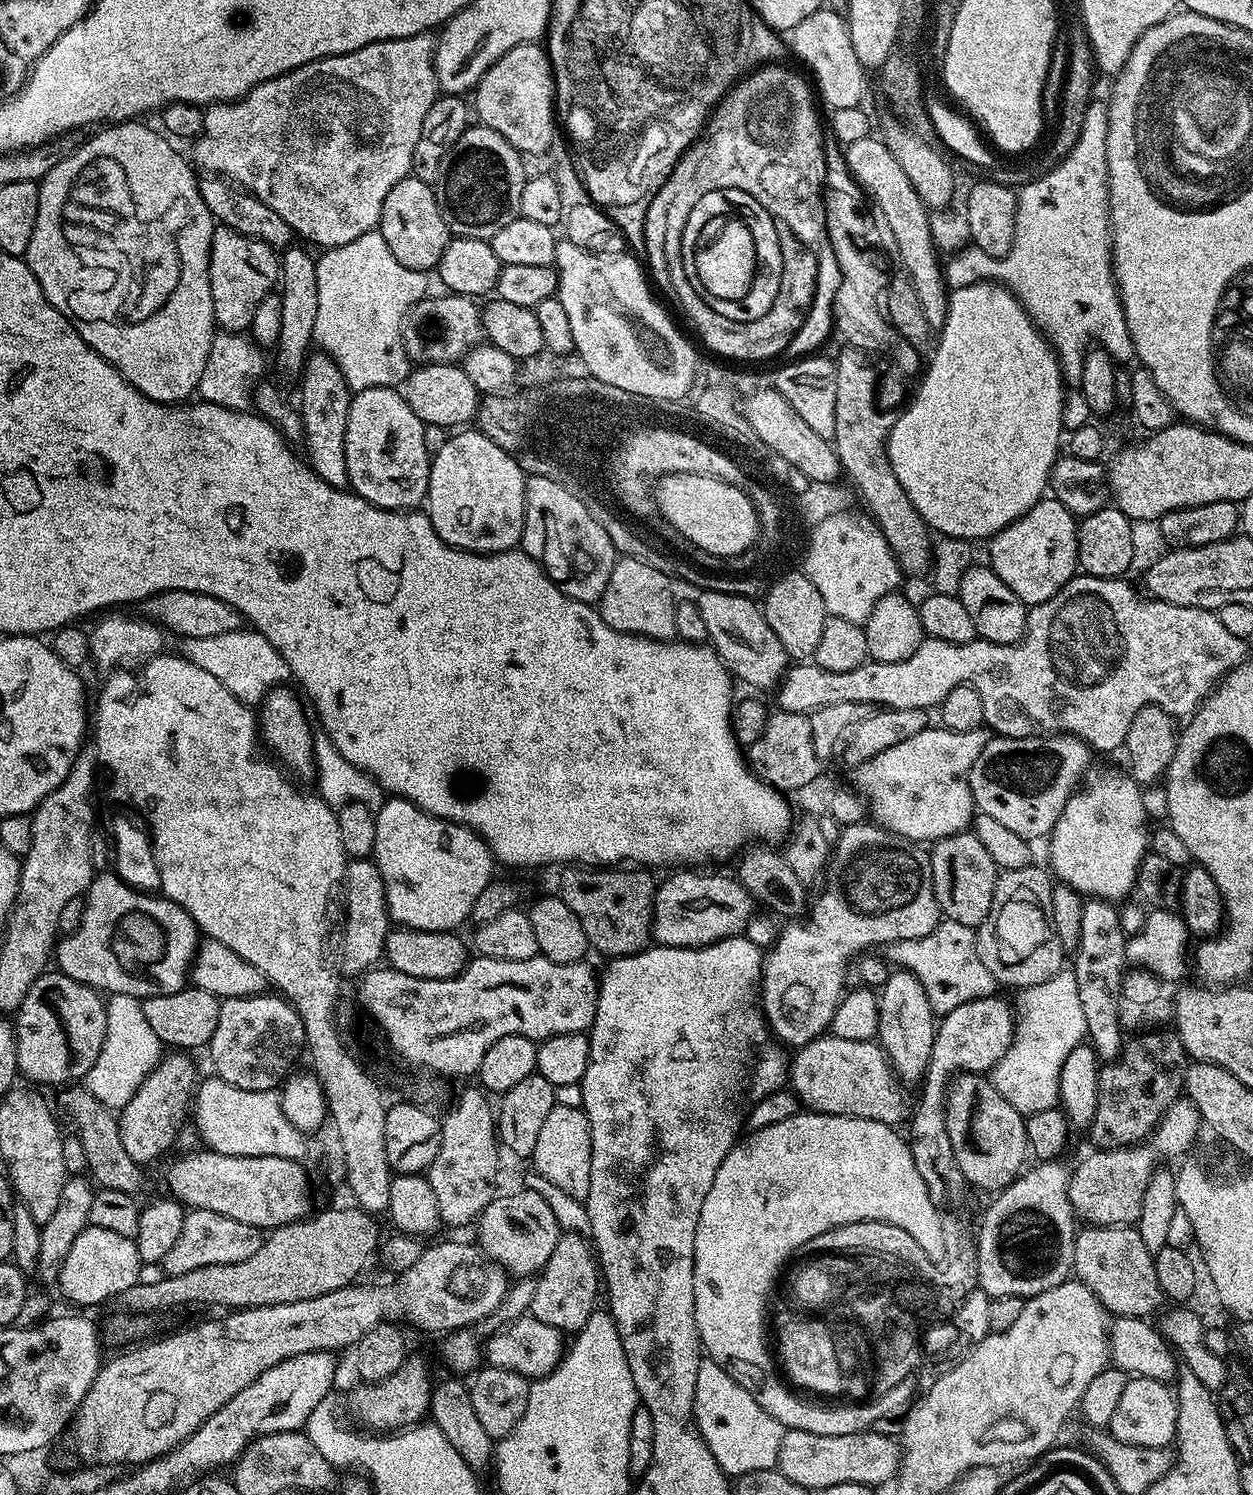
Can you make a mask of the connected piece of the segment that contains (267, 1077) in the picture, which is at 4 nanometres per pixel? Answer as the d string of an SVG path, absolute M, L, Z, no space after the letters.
M279 994L268 995L220 1001L218 1027L210 1045L213 1069L215 1075L242 1090L279 1089L306 1048L304 1022L295 1008Z

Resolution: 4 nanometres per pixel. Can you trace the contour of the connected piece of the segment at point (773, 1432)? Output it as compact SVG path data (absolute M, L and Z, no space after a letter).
M723 1368L720 1371L720 1458L718 1466L729 1478L739 1478L746 1472L757 1472L778 1465L778 1450L786 1428L770 1418L762 1406L745 1388L738 1386Z

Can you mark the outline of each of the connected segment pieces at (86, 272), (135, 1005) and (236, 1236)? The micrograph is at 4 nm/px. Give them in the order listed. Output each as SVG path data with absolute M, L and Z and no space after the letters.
M116 122L111 126L104 126L99 129L97 136L92 136L84 145L81 146L77 152L72 152L68 157L57 159L56 165L51 168L44 179L39 181L38 187L40 193L38 194L38 218L34 226L34 234L30 234L30 246L24 251L23 259L26 261L28 268L38 278L38 282L42 286L42 290L46 294L46 298L56 307L56 309L71 322L78 330L78 334L82 339L89 344L90 347L100 355L106 362L110 362L120 373L123 374L124 379L130 381L139 392L146 398L156 400L159 404L167 404L169 406L179 405L188 395L195 393L200 386L200 379L202 378L202 370L206 366L206 358L210 355L210 346L212 345L212 338L217 331L218 325L214 318L214 302L210 294L210 250L212 249L212 233L214 231L214 221L210 210L206 206L206 202L202 202L202 194L200 193L200 181L197 173L194 171L193 165L184 161L184 156L175 148L173 141L169 139L163 131L157 130L155 132L152 128L147 128L146 125L140 124L144 122Z
M112 994L106 1000L106 1038L98 1054L98 1062L88 1071L86 1087L98 1102L107 1108L119 1110L134 1098L138 1086L156 1069L162 1059L162 1045L158 1034L150 1030L146 1014L140 1009L141 1001L126 994Z
M194 1208L185 1215L182 1234L178 1242L174 1242L174 1250L166 1254L162 1268L167 1275L181 1276L186 1274L186 1270L198 1270L198 1266L246 1262L246 1258L258 1250L261 1239L259 1228L246 1226L246 1222L234 1222L234 1218L214 1214L214 1210Z

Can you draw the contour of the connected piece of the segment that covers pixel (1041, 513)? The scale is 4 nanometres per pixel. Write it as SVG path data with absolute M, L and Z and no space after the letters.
M1054 498L1040 500L1022 518L1018 518L1010 526L1006 526L991 537L987 545L990 566L1023 604L1033 605L1046 602L1046 598L1054 598L1066 582L1078 572L1078 527L1077 517L1073 516L1062 502Z

